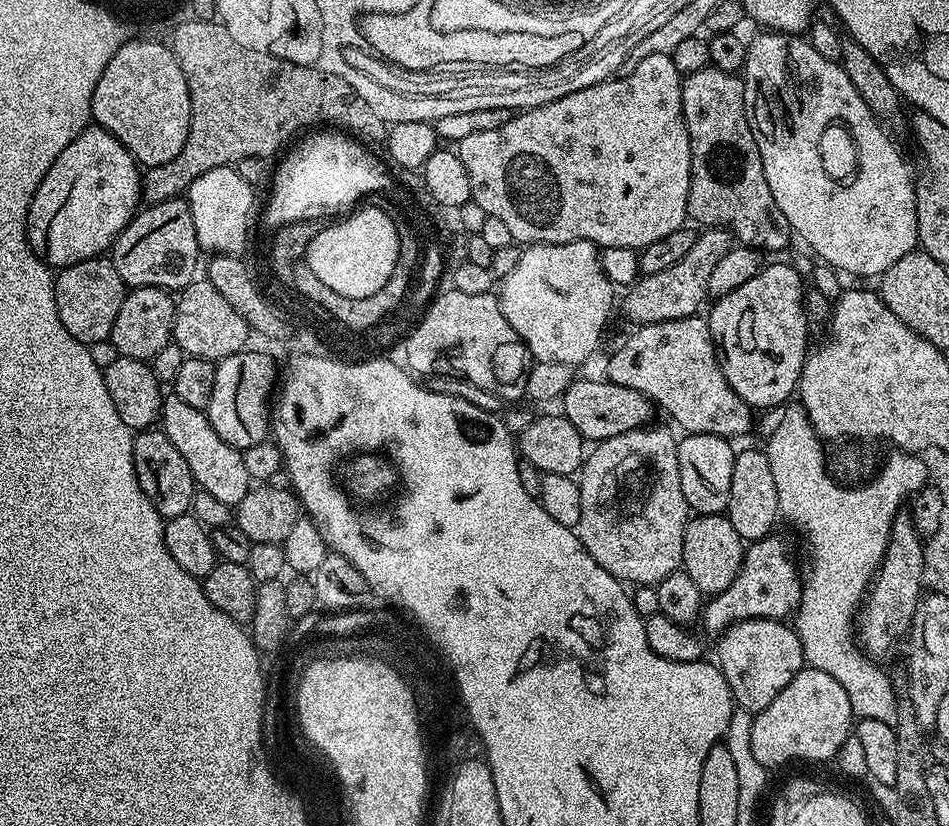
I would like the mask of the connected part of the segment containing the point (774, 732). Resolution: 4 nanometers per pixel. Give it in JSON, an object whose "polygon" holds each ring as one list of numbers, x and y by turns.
{"polygon":[[805,666,790,678,782,694,766,706,766,710,755,713,750,730,750,750,762,766,775,770,779,764,791,760,835,761,842,742,854,732,854,713,846,690,838,678,830,678,826,670]]}

